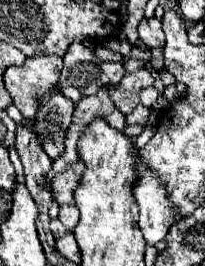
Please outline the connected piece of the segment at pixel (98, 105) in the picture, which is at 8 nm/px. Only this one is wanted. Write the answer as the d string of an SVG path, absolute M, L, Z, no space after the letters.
M103 86L103 90L99 90L95 96L83 96L77 106L75 106L75 114L73 114L73 124L67 132L65 138L65 154L53 162L53 168L47 174L47 180L51 180L57 172L65 170L67 166L71 166L73 162L79 160L79 150L77 150L77 142L81 138L81 134L87 130L87 126L93 122L93 118L105 118L111 126L115 126L117 130L125 128L125 114L121 110L115 110L109 94L107 94L109 86Z

